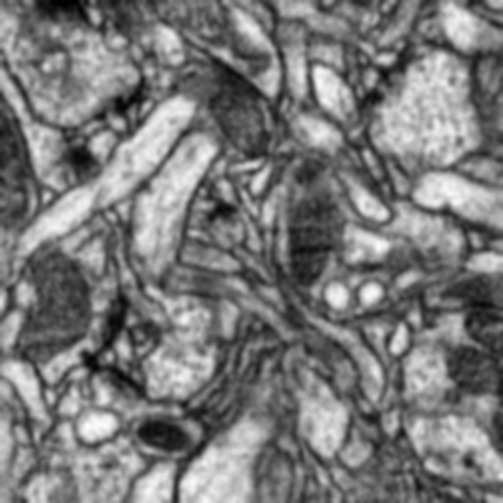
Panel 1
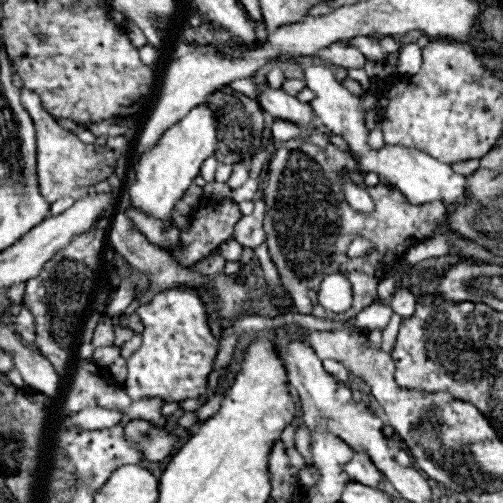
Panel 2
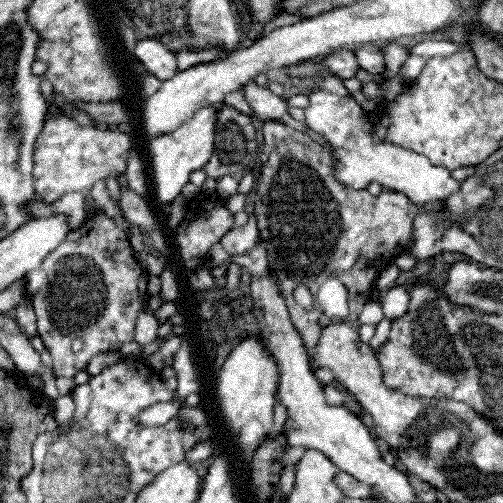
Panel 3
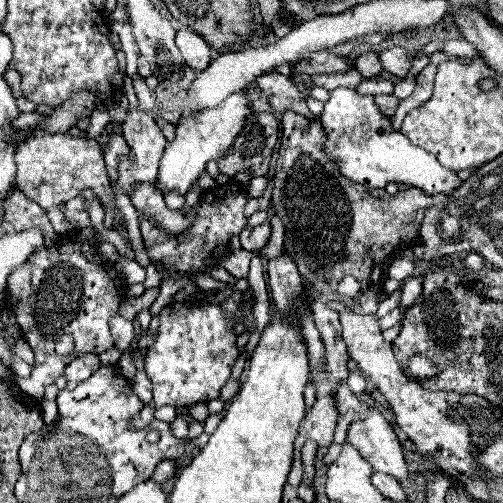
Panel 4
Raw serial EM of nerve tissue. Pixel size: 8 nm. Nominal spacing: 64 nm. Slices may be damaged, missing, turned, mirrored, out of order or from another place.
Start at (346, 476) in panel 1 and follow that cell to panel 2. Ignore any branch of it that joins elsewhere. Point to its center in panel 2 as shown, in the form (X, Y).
(356, 495)

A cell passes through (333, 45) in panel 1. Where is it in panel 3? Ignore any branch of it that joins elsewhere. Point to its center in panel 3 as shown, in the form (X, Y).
(341, 63)

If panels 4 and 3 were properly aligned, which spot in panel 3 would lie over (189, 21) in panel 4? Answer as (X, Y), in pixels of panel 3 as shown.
(159, 30)

